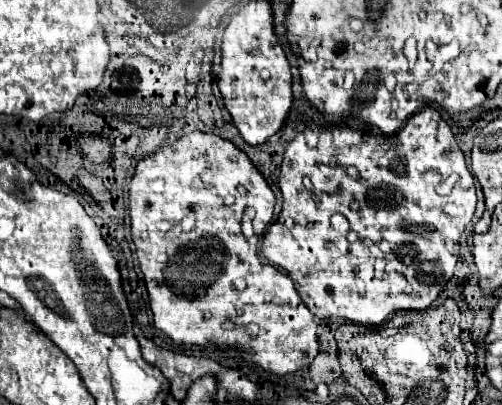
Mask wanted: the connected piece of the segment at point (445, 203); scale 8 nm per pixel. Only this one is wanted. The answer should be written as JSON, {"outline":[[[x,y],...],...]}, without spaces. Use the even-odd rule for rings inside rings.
{"outline":[[[423,107],[421,111],[417,111],[405,123],[405,127],[399,129],[393,137],[373,135],[367,131],[351,129],[347,125],[331,125],[331,127],[319,129],[319,145],[313,149],[305,143],[303,133],[297,135],[285,149],[285,157],[283,157],[283,165],[281,165],[281,173],[279,173],[279,189],[283,195],[283,211],[261,239],[259,255],[261,255],[263,263],[285,271],[293,279],[293,283],[303,291],[303,295],[307,297],[307,301],[311,305],[315,305],[331,315],[339,315],[347,321],[353,321],[359,325],[369,325],[369,327],[381,325],[385,319],[389,319],[391,315],[395,315],[399,311],[423,311],[439,297],[439,293],[445,289],[445,285],[453,277],[455,265],[459,261],[459,241],[461,241],[461,235],[469,229],[473,211],[477,205],[475,177],[465,163],[463,151],[459,149],[453,133],[451,133],[451,127],[447,125],[447,121],[443,121],[439,111],[433,107]],[[349,167],[357,169],[357,177],[347,175]]]}

